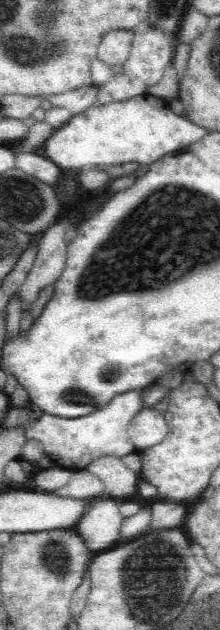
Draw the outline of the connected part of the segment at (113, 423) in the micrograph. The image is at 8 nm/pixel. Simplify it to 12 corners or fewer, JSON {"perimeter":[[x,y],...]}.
{"perimeter":[[141,389],[77,418],[27,424],[55,466],[85,469],[138,452],[129,425]]}

